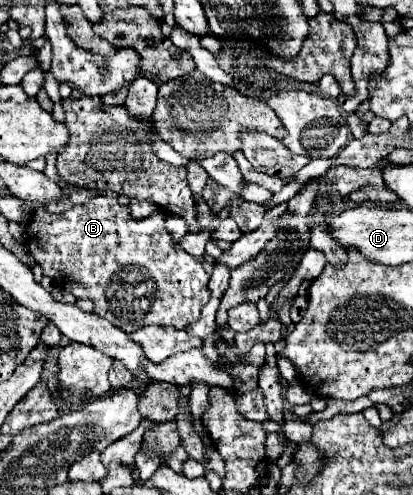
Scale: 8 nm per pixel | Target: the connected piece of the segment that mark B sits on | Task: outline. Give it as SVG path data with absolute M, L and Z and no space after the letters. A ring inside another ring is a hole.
M98 196L88 204L75 205L62 214L52 214L44 206L37 208L30 216L24 240L34 260L42 266L44 276L48 276L54 286L72 292L76 298L90 298L94 302L94 314L106 318L110 324L124 328L128 334L150 324L174 326L176 330L182 330L200 318L200 310L210 300L208 274L200 260L184 252L180 244L172 240L165 220L164 212L155 212L145 220L135 221L128 216L128 208L118 204L117 199ZM118 274L120 282L114 282ZM112 284L120 288L120 298L106 296L106 290Z

